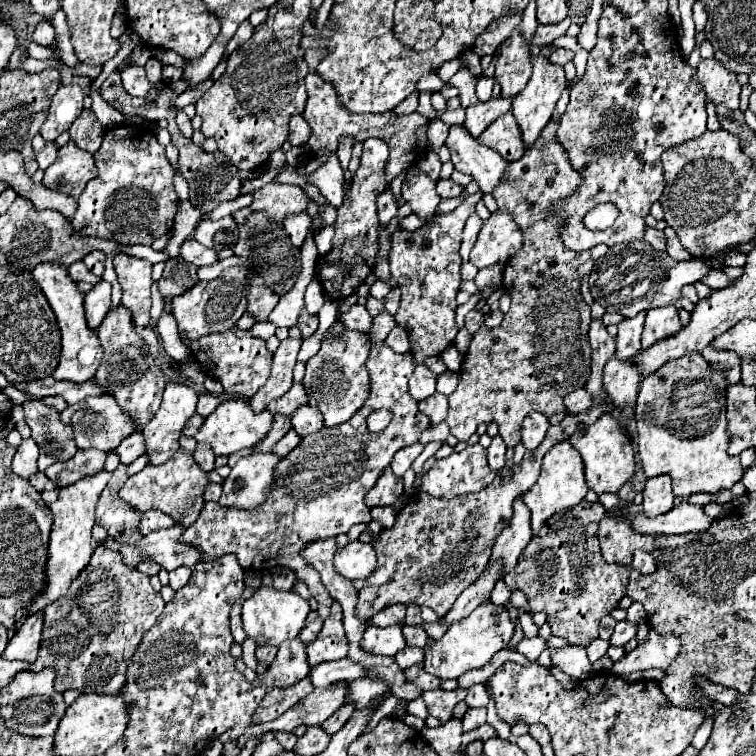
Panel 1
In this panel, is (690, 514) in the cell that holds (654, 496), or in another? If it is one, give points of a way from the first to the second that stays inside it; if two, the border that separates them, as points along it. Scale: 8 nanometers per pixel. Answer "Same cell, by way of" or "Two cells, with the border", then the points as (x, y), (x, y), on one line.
Two cells, with the border (644, 514), (646, 515), (646, 517), (656, 518), (658, 517), (658, 515), (663, 515), (664, 513), (671, 511), (675, 506)

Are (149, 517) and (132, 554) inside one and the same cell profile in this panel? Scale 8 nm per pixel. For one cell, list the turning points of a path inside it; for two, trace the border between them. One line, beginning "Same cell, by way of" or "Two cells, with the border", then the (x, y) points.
Two cells, with the border (143, 536), (149, 535), (150, 533), (152, 533), (152, 531), (157, 531), (158, 529), (170, 528), (175, 524)

